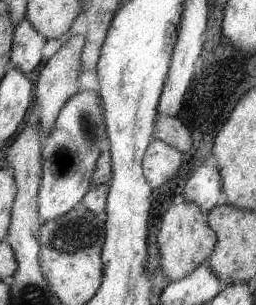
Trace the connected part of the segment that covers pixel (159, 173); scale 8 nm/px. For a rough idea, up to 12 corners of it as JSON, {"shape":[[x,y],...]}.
{"shape":[[155,139],[143,170],[159,188],[181,168],[183,154]]}

